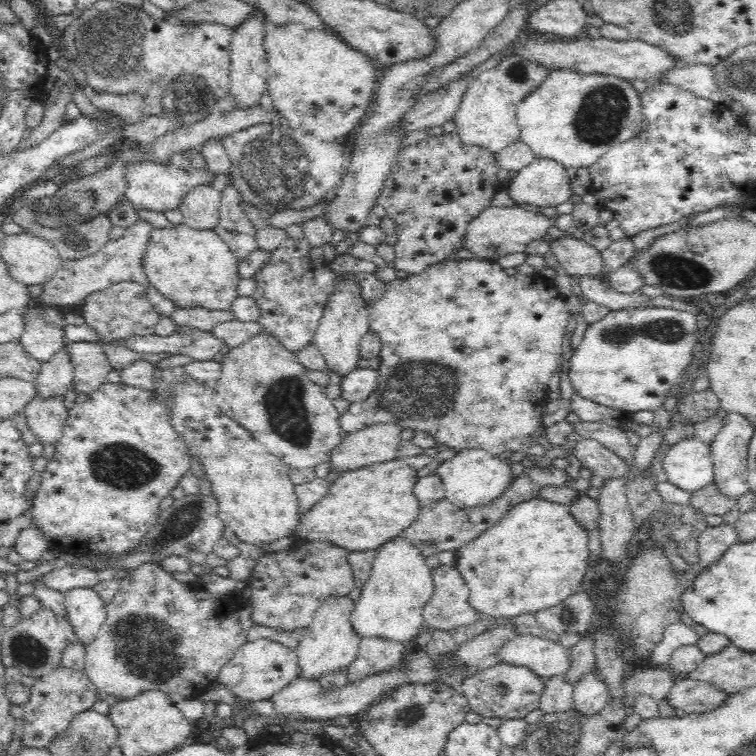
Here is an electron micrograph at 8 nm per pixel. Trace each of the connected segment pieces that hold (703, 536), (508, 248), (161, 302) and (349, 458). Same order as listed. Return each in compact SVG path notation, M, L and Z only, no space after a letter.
M721 523L718 526L706 527L698 537L698 570L704 571L714 566L722 554L732 545L740 543L735 525Z
M489 207L470 222L463 249L472 252L477 259L498 261L508 254L525 253L528 244L534 240L548 239L548 230L554 226L544 214L528 212L523 207Z
M140 219L133 226L121 230L118 238L112 238L99 252L82 259L63 260L62 267L49 282L44 284L43 294L35 302L69 310L94 292L100 292L100 290L109 288L112 284L128 281L146 287L148 300L154 306L154 309L160 314L160 317L169 318L176 308L175 304L149 284L142 265L153 230L154 228L148 222Z
M388 422L348 434L331 452L329 471L348 472L398 458L403 429L395 422Z

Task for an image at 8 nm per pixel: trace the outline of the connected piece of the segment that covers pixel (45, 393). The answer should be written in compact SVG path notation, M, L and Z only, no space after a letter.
M62 348L52 360L42 362L40 374L33 380L35 389L42 398L54 398L68 390L74 376L70 353Z

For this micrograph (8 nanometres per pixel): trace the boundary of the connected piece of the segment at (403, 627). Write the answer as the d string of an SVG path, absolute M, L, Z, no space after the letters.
M403 535L392 538L376 550L370 578L361 588L350 617L351 625L361 639L373 636L403 643L424 631L424 606L434 592L433 570L426 565L425 559Z

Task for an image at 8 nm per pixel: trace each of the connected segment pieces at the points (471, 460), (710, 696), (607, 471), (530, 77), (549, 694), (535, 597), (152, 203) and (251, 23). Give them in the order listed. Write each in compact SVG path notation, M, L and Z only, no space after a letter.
M464 448L452 458L441 462L436 473L440 475L445 487L445 499L455 505L455 508L476 508L476 506L488 506L496 498L502 497L511 486L512 468L510 463L502 457L492 456L482 448Z
M679 676L667 698L668 704L674 709L678 708L688 715L715 710L722 706L730 695L719 691L710 683Z
M586 438L578 442L573 448L572 453L581 462L581 466L588 468L594 475L602 476L605 479L614 477L624 477L630 471L629 464L620 458L615 452L602 446L597 440Z
M506 53L498 65L481 72L476 80L469 82L468 90L464 92L462 102L454 114L456 133L462 142L497 153L520 141L516 108L546 80L551 71L546 65Z
M563 675L545 678L539 709L543 714L564 713L570 711L574 702L575 686L568 683Z
M536 498L514 505L497 523L460 548L455 566L470 589L472 608L497 619L500 616L512 618L524 613L534 614L582 590L588 562L588 531L576 521L571 508Z
M136 162L126 166L126 188L125 198L137 210L153 210L154 212L165 213L166 210L179 209L182 198L194 188L194 186L208 186L214 182L215 174L210 169L203 171L193 168L189 173L184 169L178 169L174 165L164 165L154 162Z
M259 10L233 31L231 40L231 65L229 68L229 95L236 100L237 108L252 108L260 103L267 90L267 60L263 38L267 32L267 17Z

